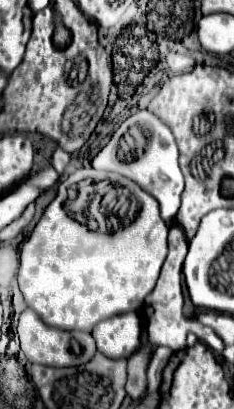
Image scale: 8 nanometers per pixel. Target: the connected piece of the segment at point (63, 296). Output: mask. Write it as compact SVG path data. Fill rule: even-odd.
M60 182L58 196L46 206L28 240L20 244L18 284L26 304L54 328L90 332L100 320L134 312L152 292L166 258L168 224L160 218L158 202L134 184L134 218L120 218L118 230L90 230L64 210L68 182Z

